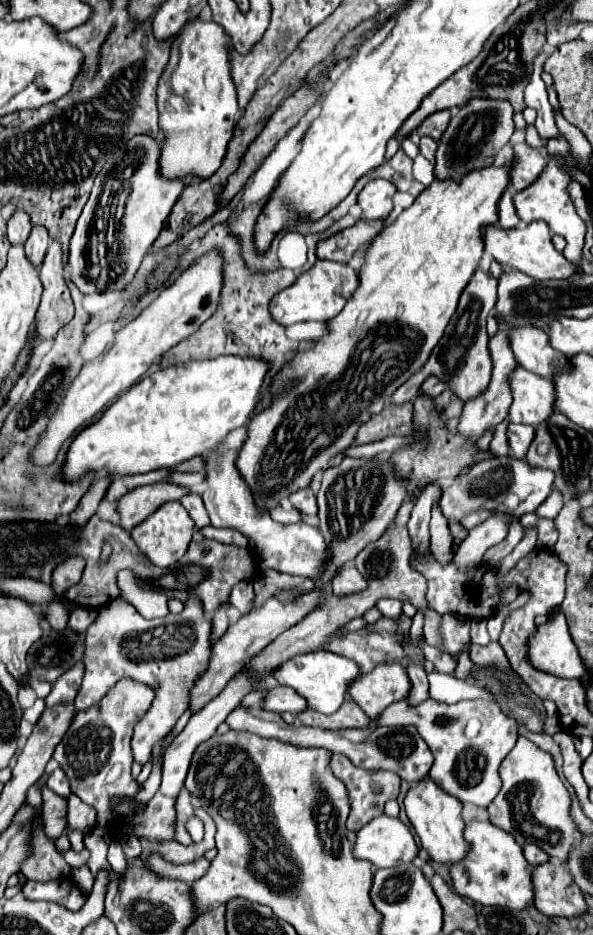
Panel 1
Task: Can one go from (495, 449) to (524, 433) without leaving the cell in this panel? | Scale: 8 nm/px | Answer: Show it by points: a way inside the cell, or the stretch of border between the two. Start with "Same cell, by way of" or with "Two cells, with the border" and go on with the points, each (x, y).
Two cells, with the border (509, 423), (509, 425), (507, 426), (509, 454)

